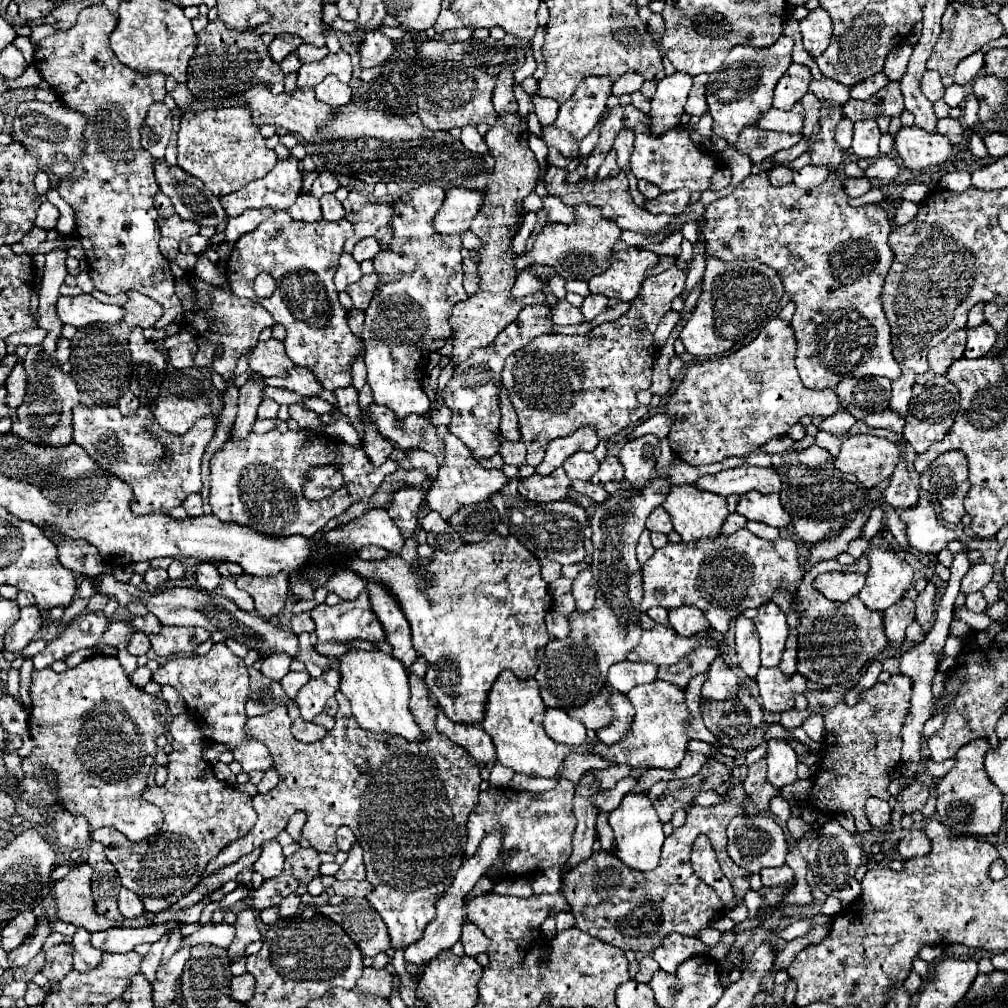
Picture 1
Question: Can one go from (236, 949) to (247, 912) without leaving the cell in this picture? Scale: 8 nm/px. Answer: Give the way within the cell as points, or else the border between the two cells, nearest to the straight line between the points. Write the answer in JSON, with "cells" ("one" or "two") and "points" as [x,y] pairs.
{"cells":"one","points":[[247,931]]}

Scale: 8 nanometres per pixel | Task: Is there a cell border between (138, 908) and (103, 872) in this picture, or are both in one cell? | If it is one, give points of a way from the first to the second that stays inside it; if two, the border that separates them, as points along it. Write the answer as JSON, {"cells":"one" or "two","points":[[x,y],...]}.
{"cells":"two","points":[[123,886],[120,889],[119,895],[117,896],[117,902],[118,911],[120,911],[122,917],[125,918]]}

